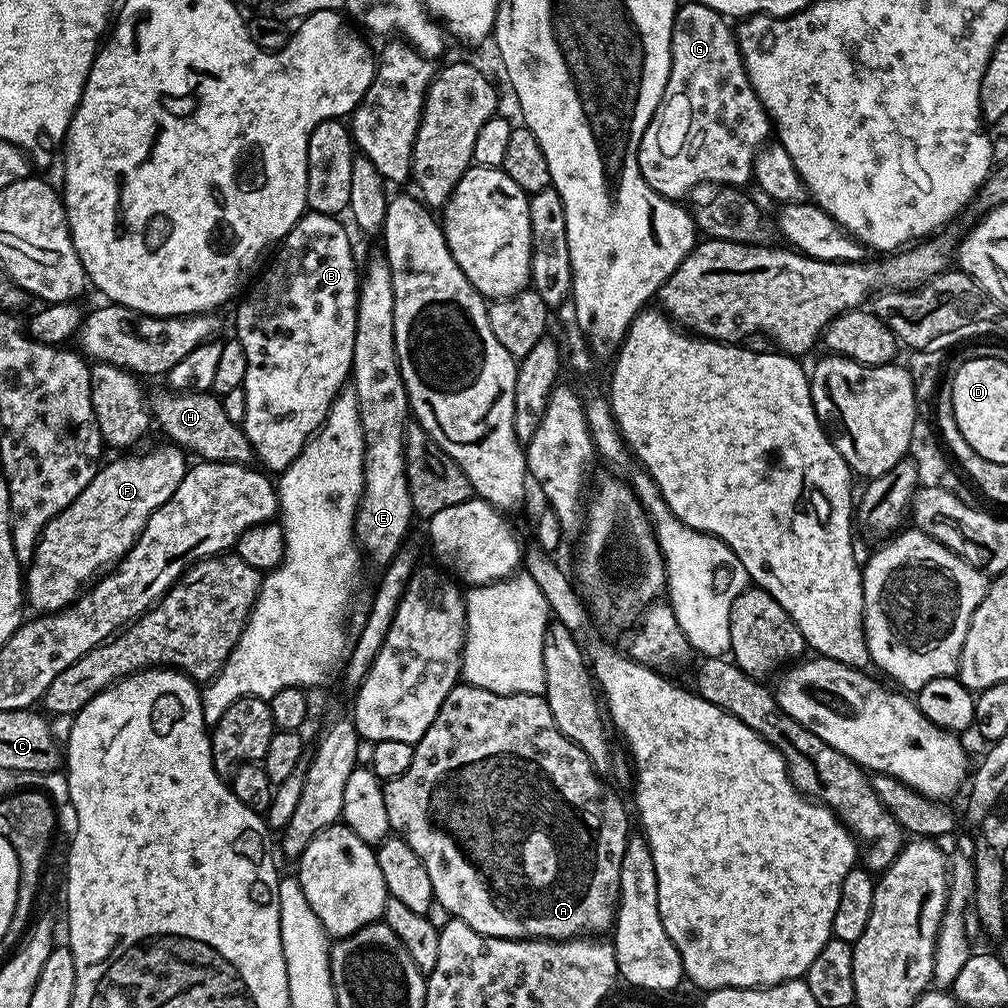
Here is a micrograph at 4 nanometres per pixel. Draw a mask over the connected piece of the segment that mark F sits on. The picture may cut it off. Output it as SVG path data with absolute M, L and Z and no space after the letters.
M169 447L169 452L156 452L153 456L144 456L141 460L112 460L105 463L94 474L94 478L90 478L90 486L86 486L86 490L82 490L82 494L78 494L78 498L74 498L74 502L70 502L70 506L66 506L66 510L62 510L62 514L58 514L45 528L40 535L40 541L36 543L36 549L32 555L31 562L26 566L26 604L31 611L36 614L51 614L60 612L67 608L85 591L101 574L109 571L113 566L119 564L121 558L125 556L134 546L137 536L146 526L146 522L154 514L154 510L158 510L168 499L174 494L174 490L178 490L178 486L182 482L182 478L188 473L190 467L189 461L184 461L185 453L179 447Z

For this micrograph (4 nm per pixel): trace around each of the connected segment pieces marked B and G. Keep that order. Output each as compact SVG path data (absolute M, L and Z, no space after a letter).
M305 211L279 245L280 253L273 258L272 265L259 273L258 279L235 305L234 336L239 340L242 350L246 350L246 378L243 387L246 410L242 427L252 444L253 453L272 474L286 471L294 458L298 458L304 445L324 425L332 403L349 383L352 374L358 268L356 272L352 240L338 221L336 216Z
M696 2L696 4L681 3L677 7L676 17L672 23L672 41L670 42L672 65L670 66L670 74L666 82L666 90L662 94L660 105L657 106L655 114L650 118L646 130L642 134L642 142L638 150L638 166L640 167L642 178L655 192L668 197L669 200L679 201L681 198L684 198L680 196L694 191L699 184L716 184L712 186L744 186L744 183L749 183L752 180L752 163L754 162L754 158L769 139L770 121L768 112L760 105L758 94L754 90L754 86L748 77L748 71L746 70L744 59L740 53L740 47L736 44L736 33L731 27L728 29L728 24L729 21L725 17L702 2Z

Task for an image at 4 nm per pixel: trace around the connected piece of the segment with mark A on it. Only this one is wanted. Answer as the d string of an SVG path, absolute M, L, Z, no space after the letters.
M457 682L446 694L430 730L414 746L414 762L410 770L384 784L386 814L390 814L390 829L408 843L410 850L422 858L426 874L430 874L430 886L435 903L449 913L449 917L466 922L478 934L506 938L507 940L571 940L589 934L604 934L616 923L616 907L620 904L620 875L622 854L626 854L626 842L630 835L628 812L624 804L603 784L601 773L594 770L590 758L566 734L556 729L550 706L543 695L535 692L519 692L499 696L490 690L476 688L472 684Z

